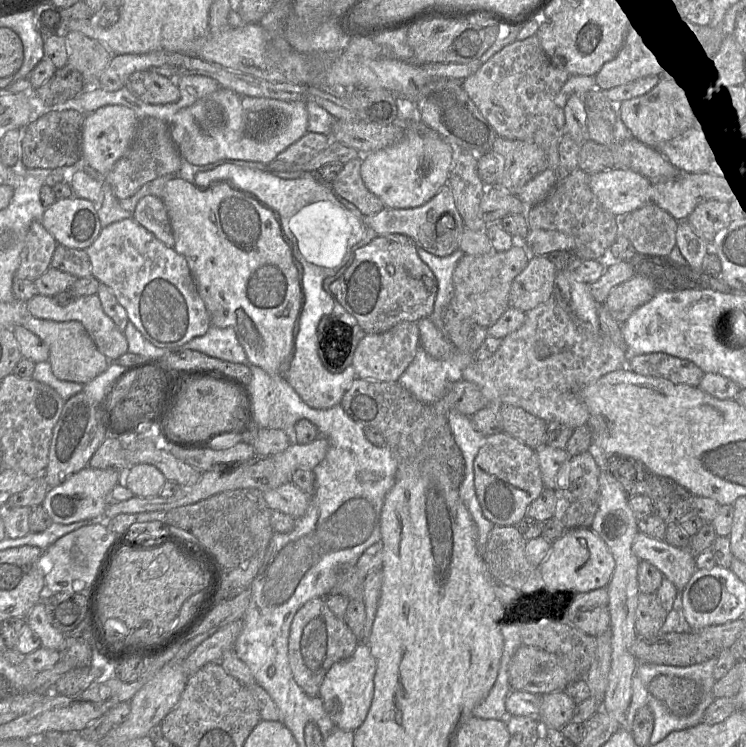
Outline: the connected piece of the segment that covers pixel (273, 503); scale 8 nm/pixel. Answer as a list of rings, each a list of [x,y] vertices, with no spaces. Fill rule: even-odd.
[[[291,482],[263,492],[263,497],[272,510],[279,510],[293,518],[302,517],[310,504],[311,495]]]

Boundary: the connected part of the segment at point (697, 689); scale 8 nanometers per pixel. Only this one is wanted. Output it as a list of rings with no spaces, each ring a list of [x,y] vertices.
[[[711,669],[707,687],[703,687],[703,681],[693,677],[658,675],[648,685],[649,696],[661,702],[676,717],[690,716],[694,721],[701,721],[706,709],[715,700],[713,671]]]

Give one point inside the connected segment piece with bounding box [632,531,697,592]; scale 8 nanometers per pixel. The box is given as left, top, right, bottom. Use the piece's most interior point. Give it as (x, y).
(676, 564)

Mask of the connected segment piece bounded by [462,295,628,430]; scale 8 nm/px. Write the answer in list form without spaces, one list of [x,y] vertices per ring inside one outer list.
[[[553,295],[526,312],[524,324],[502,339],[497,351],[482,360],[473,360],[462,379],[476,384],[489,405],[513,405],[545,422],[559,422],[571,429],[585,425],[587,406],[579,397],[585,386],[607,373],[627,366],[628,353],[602,333],[586,337]]]

